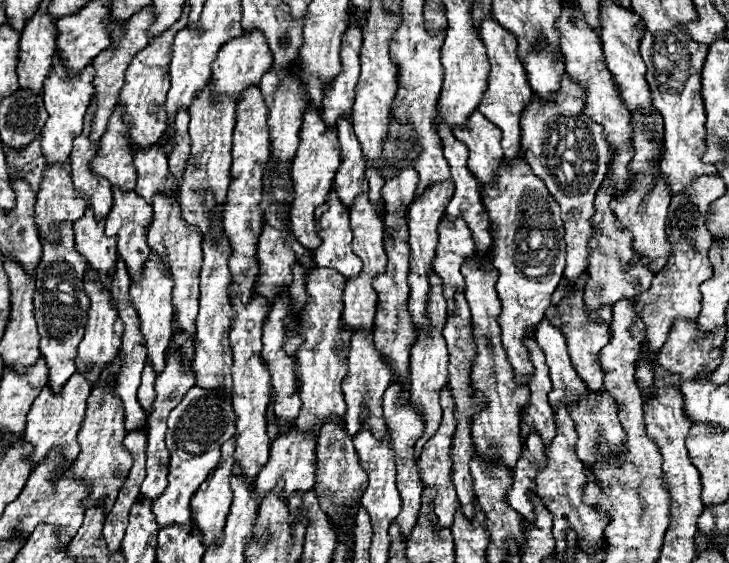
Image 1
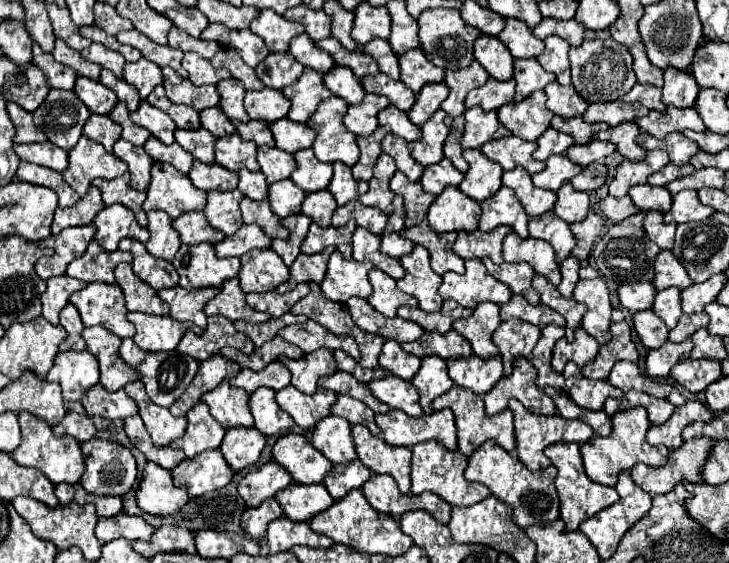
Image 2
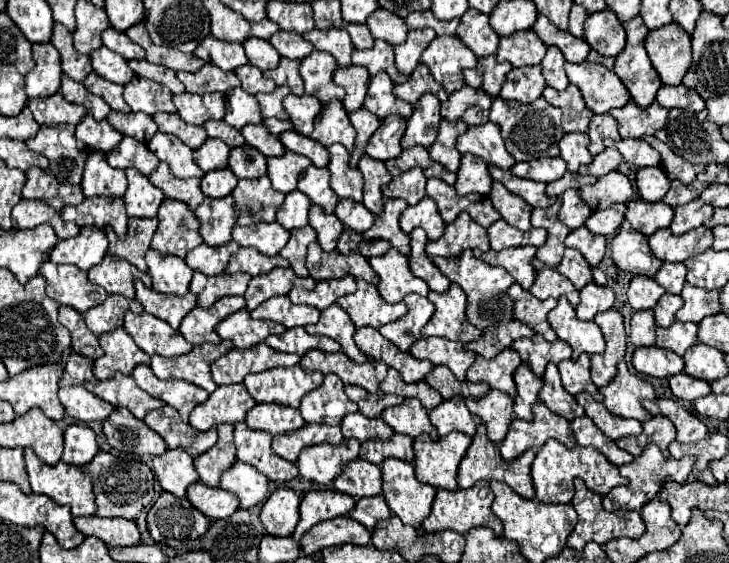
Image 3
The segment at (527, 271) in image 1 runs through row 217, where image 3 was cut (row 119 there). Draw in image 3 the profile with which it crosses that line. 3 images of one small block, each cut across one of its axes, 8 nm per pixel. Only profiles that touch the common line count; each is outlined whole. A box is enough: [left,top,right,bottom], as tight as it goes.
[490,96,564,162]

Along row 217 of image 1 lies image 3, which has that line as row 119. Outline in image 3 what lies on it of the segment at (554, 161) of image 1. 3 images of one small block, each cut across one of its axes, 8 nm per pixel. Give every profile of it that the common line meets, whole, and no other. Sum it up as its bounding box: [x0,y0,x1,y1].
[542,84,592,132]

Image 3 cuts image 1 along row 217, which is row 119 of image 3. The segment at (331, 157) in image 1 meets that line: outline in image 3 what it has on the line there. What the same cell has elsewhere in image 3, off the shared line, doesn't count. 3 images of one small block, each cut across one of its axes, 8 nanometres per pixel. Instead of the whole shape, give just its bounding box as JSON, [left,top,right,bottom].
[284,94,322,136]

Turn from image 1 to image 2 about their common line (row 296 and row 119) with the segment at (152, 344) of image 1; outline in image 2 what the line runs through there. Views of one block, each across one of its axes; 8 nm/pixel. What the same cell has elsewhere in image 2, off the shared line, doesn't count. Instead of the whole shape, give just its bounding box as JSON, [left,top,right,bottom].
[130,100,176,144]

